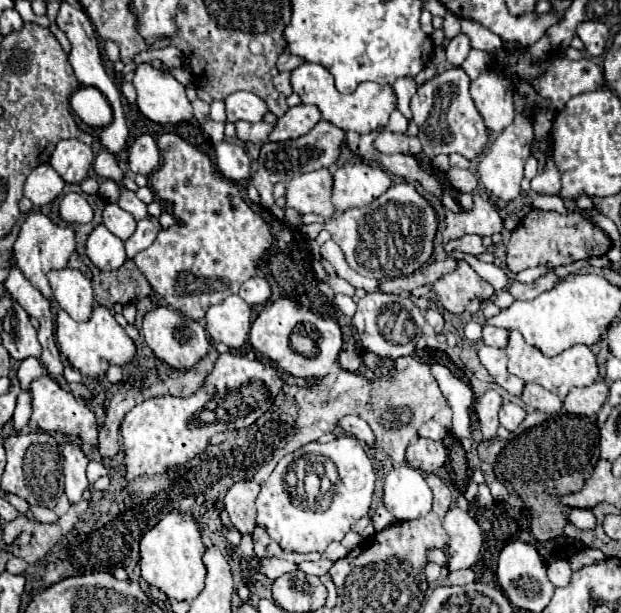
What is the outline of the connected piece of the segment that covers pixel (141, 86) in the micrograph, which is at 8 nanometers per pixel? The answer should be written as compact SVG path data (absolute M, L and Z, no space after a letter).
M139 64L133 86L137 90L137 106L149 120L157 124L177 124L193 116L183 84L171 74L157 72L149 64Z

